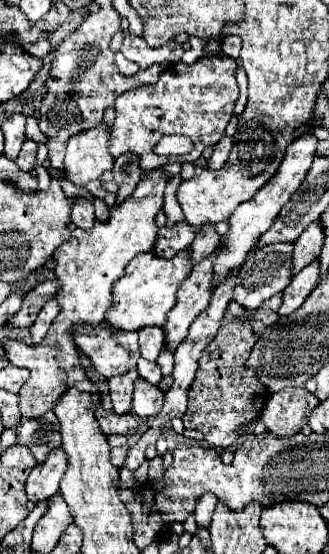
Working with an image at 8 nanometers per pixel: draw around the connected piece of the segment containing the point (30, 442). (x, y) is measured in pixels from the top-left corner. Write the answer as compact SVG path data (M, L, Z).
M47 411L45 415L37 419L21 419L21 425L17 427L17 443L31 449L37 463L45 463L47 455L61 447L61 425L59 419L53 415L53 411Z

